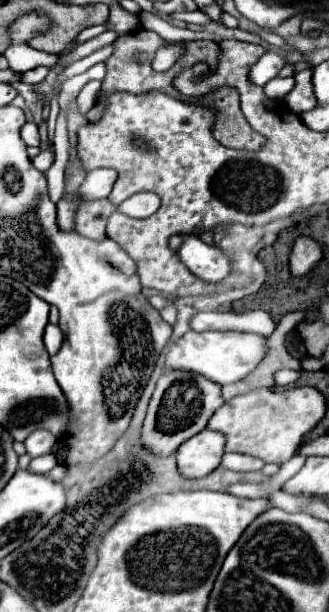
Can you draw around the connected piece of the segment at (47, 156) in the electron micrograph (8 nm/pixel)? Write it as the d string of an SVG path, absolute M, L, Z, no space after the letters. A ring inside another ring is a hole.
M48 146L46 150L42 150L42 152L32 160L32 164L34 164L40 172L46 172L46 170L54 164L54 150L52 150L52 146Z

